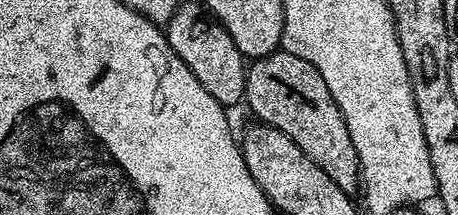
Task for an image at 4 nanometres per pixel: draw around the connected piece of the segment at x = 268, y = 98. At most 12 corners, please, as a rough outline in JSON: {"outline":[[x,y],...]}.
{"outline":[[281,50],[247,67],[244,104],[340,190],[362,167],[316,66]]}

